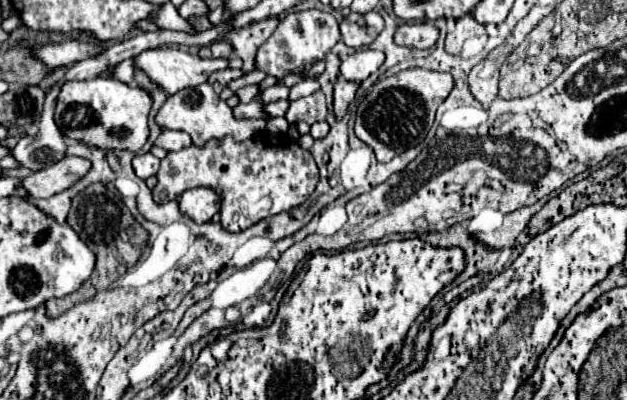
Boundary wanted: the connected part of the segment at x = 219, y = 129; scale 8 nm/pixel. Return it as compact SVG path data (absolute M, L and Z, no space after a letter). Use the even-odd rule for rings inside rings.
M200 84L196 88L184 88L184 90L176 92L174 96L170 96L164 102L164 106L160 108L160 112L156 116L156 122L158 122L160 128L188 132L196 146L204 146L208 140L224 138L226 134L234 136L234 140L248 140L256 132L264 130L264 126L266 126L266 120L262 120L262 118L236 120L232 116L232 108L212 90L210 84Z

